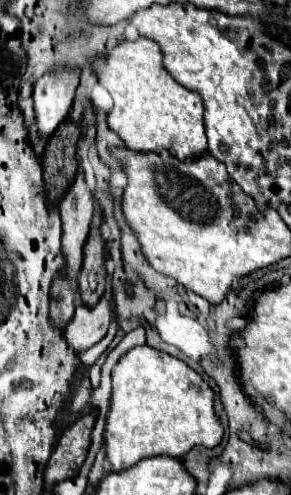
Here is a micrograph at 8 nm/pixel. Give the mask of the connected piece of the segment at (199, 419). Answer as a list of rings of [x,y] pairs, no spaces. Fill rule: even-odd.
[[[148,344],[128,350],[114,368],[112,374],[112,400],[106,422],[106,454],[112,464],[112,472],[130,468],[142,458],[166,454],[172,458],[186,456],[194,446],[216,448],[224,438],[224,426],[214,412],[214,390],[202,380],[202,376],[186,366],[182,360],[150,348]]]

